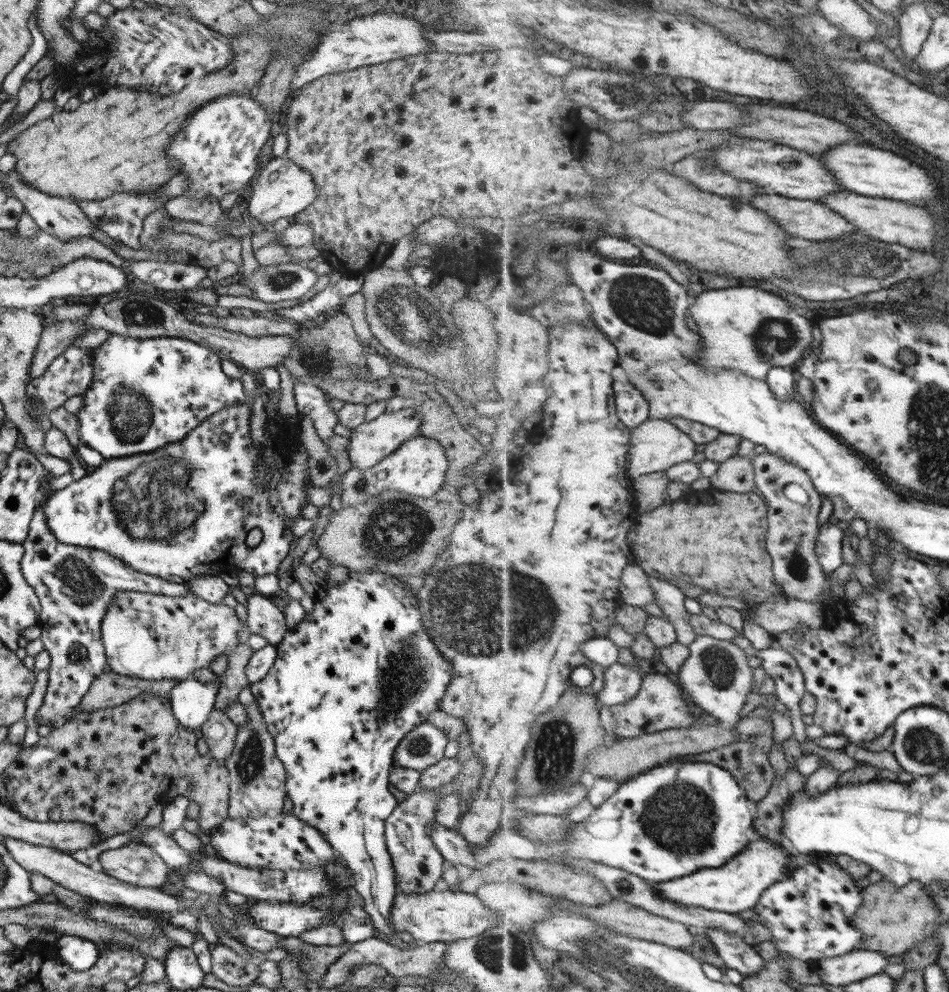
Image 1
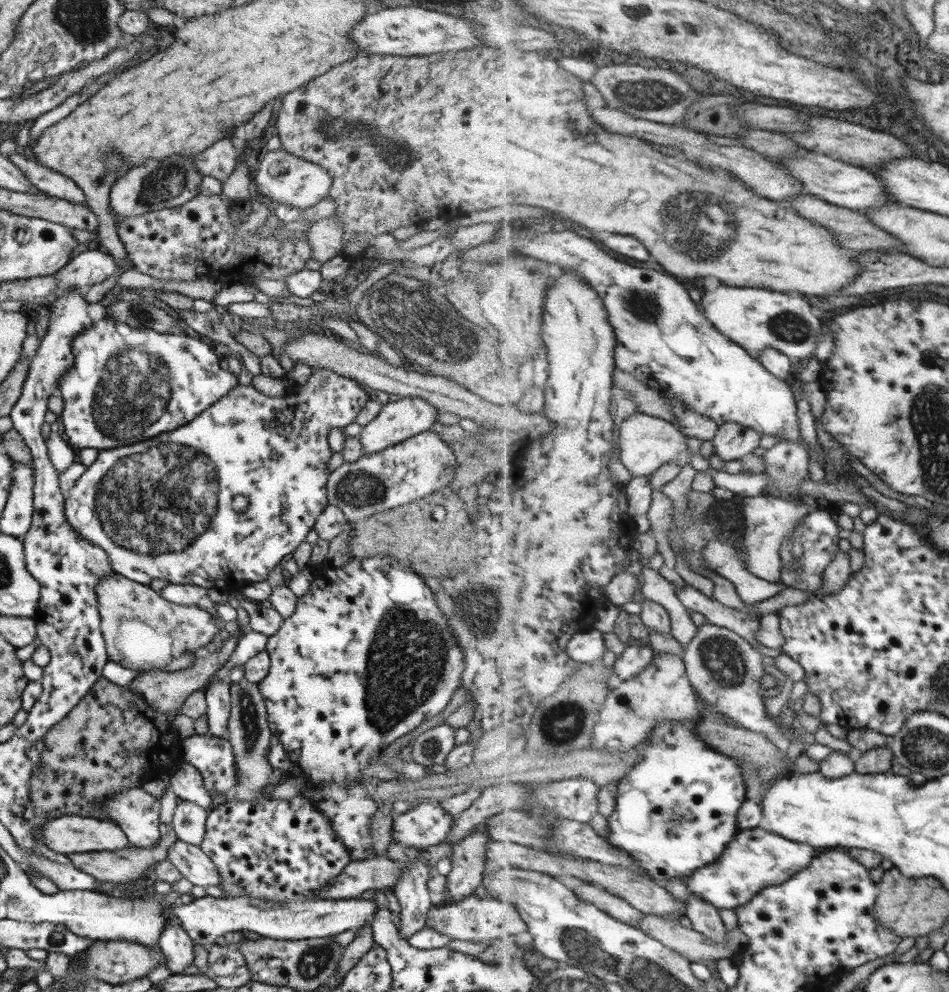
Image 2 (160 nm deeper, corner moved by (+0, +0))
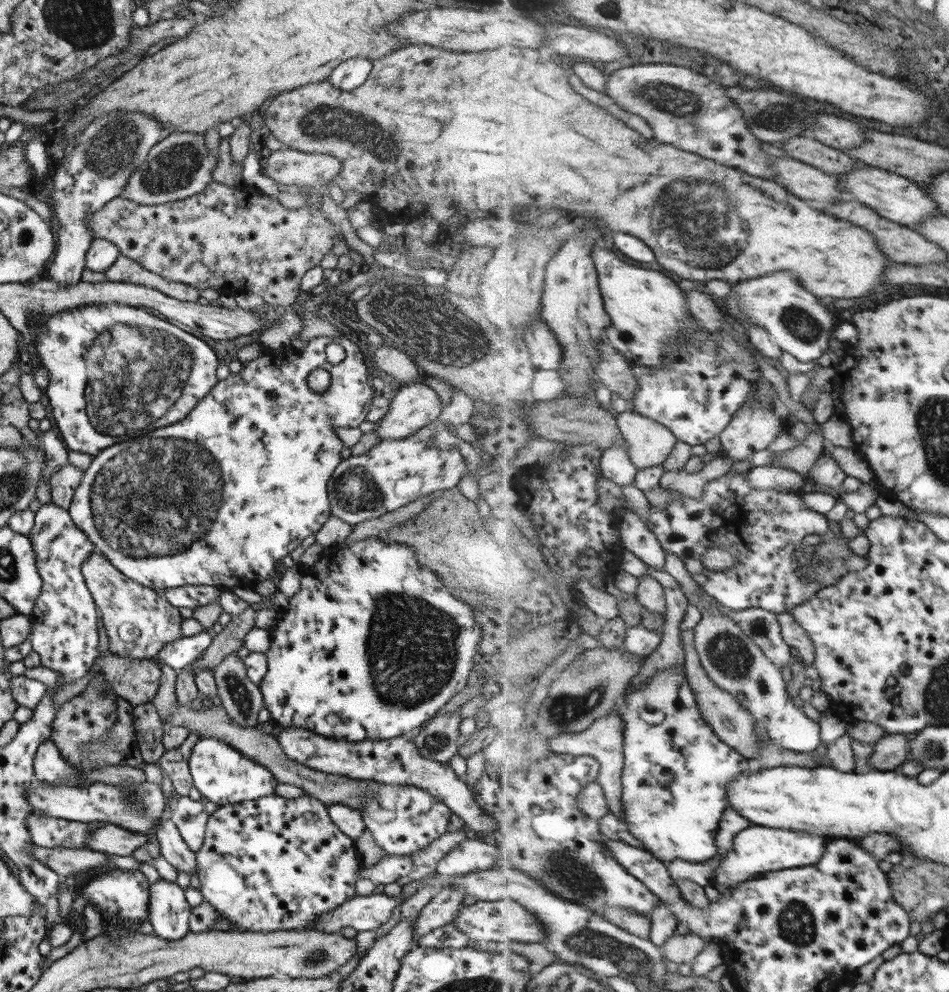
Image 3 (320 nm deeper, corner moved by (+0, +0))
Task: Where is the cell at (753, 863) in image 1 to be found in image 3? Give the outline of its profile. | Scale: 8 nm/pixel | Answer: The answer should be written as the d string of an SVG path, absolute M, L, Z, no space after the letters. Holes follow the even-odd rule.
M753 824L735 837L734 847L714 873L713 886L720 892L733 890L742 882L790 868L816 865L828 850L829 839L819 833L794 831Z

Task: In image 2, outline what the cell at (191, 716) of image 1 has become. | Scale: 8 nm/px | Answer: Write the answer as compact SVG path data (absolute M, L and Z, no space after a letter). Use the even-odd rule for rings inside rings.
M246 629L238 638L235 648L229 655L228 661L223 665L223 668L219 669L210 680L204 684L204 688L201 688L201 691L205 690L211 681L227 680L229 670L231 670L233 666L243 665L248 658L263 651L267 639L268 637L261 633Z

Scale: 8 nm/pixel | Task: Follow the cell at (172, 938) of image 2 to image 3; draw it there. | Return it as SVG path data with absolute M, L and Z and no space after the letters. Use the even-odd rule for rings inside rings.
M158 879L148 885L147 918L152 935L163 940L181 940L188 934L191 909L177 883Z

